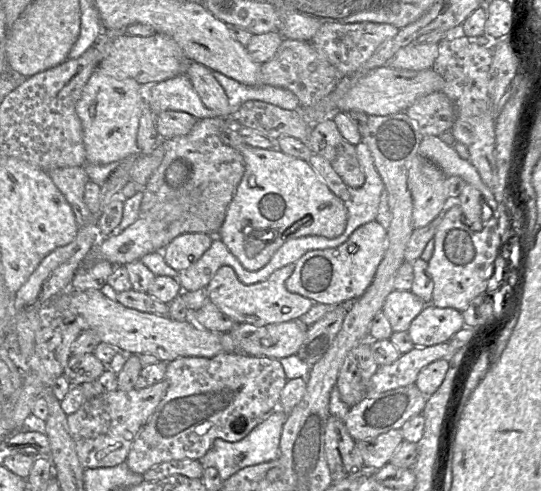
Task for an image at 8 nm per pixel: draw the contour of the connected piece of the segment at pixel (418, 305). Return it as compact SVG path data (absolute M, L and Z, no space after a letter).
M392 290L386 297L382 311L389 320L392 332L408 331L412 320L426 303L411 290Z

